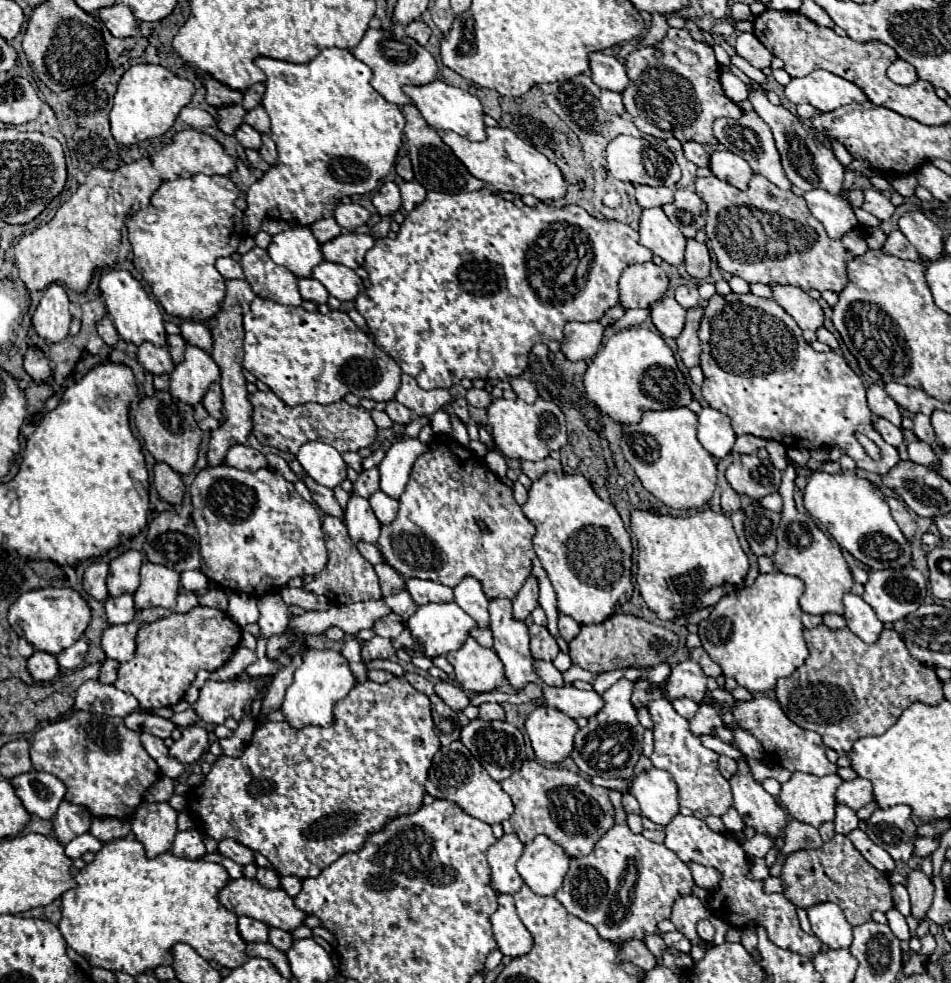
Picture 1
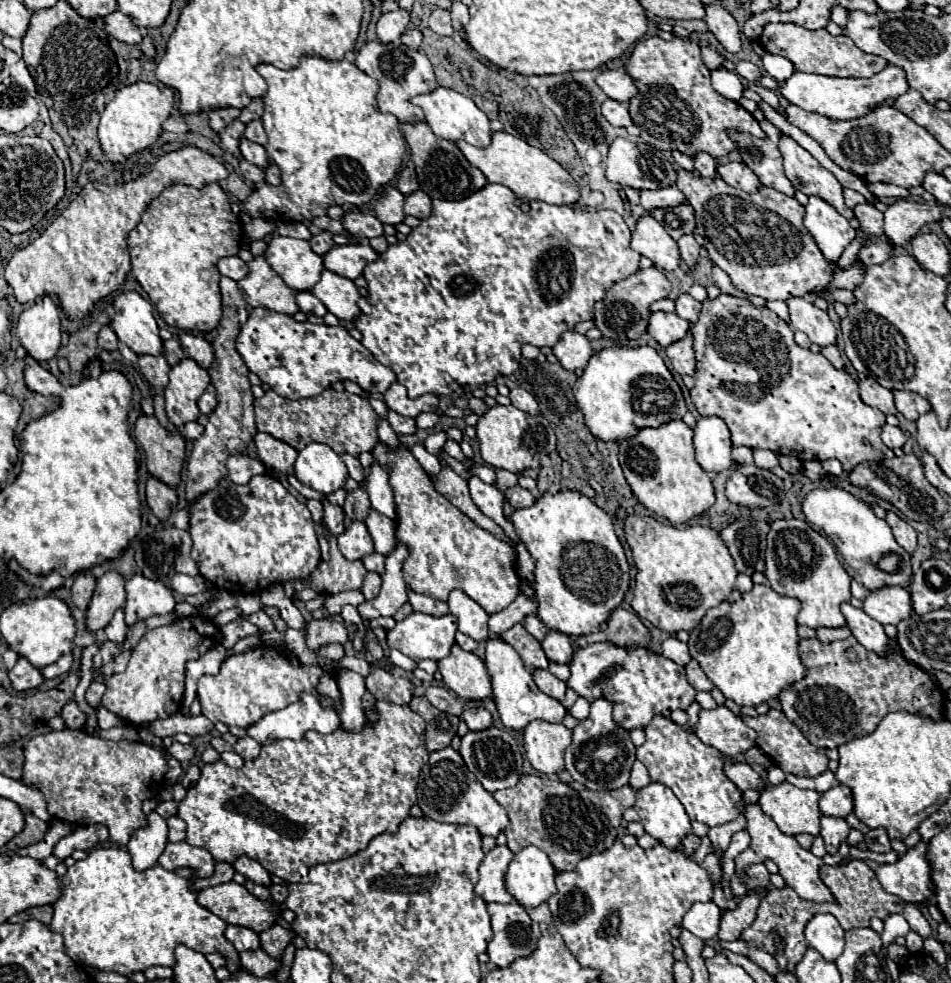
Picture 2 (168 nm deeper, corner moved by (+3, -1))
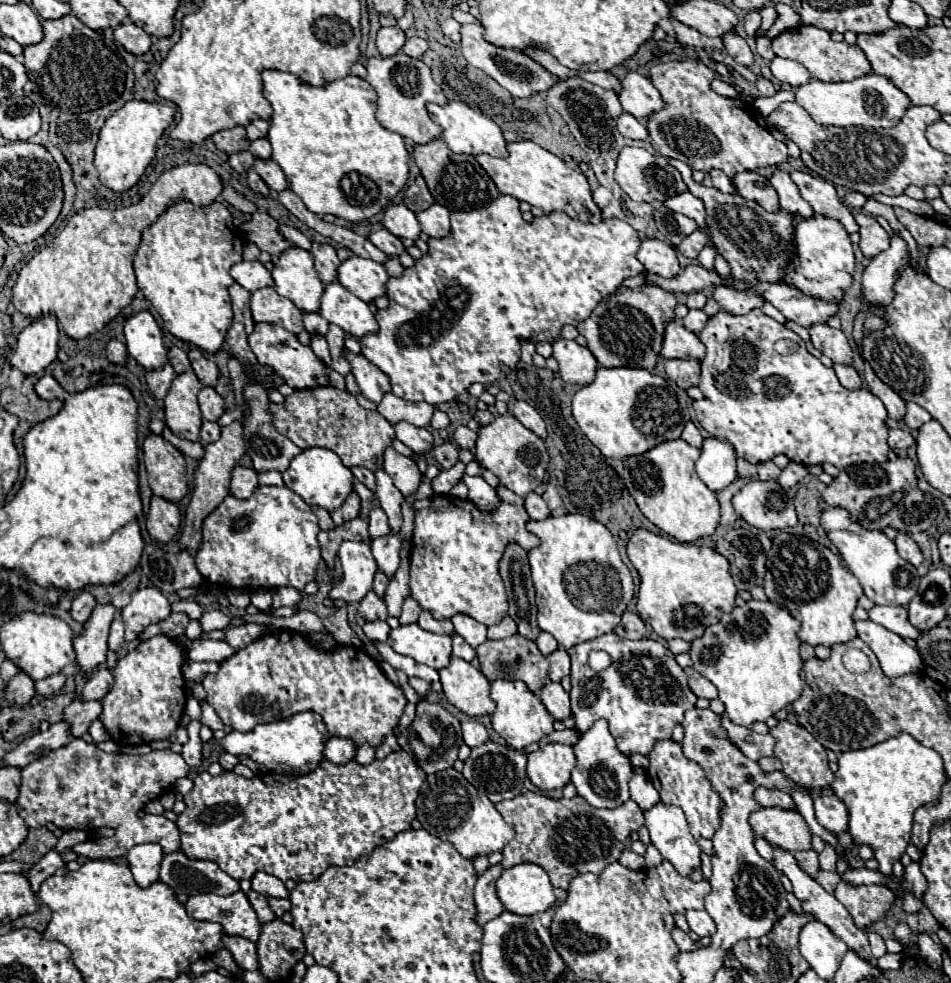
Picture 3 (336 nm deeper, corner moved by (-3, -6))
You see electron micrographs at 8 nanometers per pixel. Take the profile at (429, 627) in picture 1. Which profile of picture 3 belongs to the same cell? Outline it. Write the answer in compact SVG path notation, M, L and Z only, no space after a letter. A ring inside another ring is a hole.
M418 624L398 626L396 630L390 630L388 644L398 654L410 656L434 670L446 668L452 654L452 636L426 632Z

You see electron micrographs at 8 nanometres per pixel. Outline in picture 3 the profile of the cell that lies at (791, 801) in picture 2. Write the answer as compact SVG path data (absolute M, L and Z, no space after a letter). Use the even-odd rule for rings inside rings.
M760 808L748 818L752 832L768 844L788 852L810 850L810 830L800 812L784 812L782 808Z

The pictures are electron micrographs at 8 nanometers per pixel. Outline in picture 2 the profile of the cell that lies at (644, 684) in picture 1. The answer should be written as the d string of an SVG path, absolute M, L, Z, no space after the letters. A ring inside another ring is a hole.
M606 641L592 643L574 653L570 671L572 675L566 685L590 701L596 697L610 699L614 703L614 721L628 731L646 727L654 715L662 713L668 717L674 709L688 709L696 697L696 689L688 683L684 667L644 647L620 649Z

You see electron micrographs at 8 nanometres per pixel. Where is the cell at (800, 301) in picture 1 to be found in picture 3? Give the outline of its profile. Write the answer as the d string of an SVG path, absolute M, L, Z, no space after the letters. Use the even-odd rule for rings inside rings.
M814 324L808 328L812 336L812 344L816 350L820 350L824 356L828 356L834 364L848 364L854 362L854 352L842 334L842 330L834 330L828 324Z

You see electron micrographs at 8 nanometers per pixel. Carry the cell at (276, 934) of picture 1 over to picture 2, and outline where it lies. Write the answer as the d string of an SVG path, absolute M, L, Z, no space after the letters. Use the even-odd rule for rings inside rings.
M276 923L274 927L270 927L268 931L260 933L260 943L262 943L262 949L272 955L274 959L282 959L284 955L284 949L286 945L292 941L292 931L284 929L280 923Z

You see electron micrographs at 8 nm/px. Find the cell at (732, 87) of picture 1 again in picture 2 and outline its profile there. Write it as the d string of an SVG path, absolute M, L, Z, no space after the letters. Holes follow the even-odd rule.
M716 69L712 71L712 87L726 99L730 101L740 101L742 99L742 83L736 73L730 73L728 69Z

